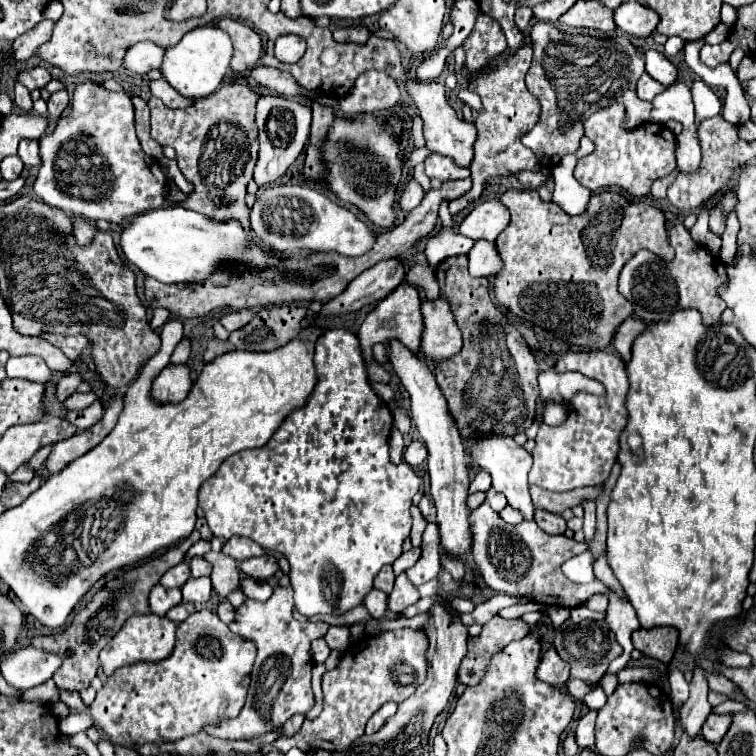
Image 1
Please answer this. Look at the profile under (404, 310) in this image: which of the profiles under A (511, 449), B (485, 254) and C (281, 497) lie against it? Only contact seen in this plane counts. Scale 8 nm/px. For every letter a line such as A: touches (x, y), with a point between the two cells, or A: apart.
A: apart
B: apart
C: touches (363, 357)

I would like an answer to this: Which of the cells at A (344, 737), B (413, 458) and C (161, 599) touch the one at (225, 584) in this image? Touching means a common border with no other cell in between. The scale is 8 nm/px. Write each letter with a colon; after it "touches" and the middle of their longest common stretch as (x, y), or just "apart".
A: apart
B: apart
C: apart

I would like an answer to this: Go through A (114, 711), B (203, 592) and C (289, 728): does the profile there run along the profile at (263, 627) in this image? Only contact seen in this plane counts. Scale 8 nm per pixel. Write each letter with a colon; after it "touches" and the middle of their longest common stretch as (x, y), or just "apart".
A: touches (249, 677)
B: apart
C: touches (291, 716)

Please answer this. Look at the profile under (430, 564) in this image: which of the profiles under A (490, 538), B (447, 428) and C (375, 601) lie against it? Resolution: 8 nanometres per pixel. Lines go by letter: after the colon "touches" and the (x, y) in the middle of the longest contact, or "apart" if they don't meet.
A: apart
B: touches (439, 533)
C: apart

